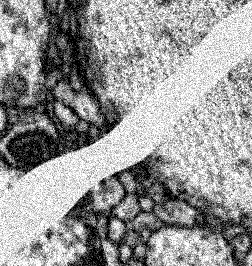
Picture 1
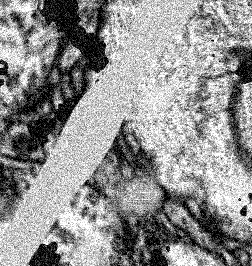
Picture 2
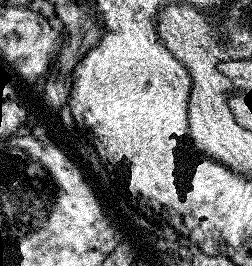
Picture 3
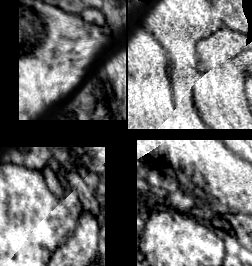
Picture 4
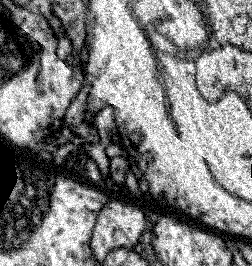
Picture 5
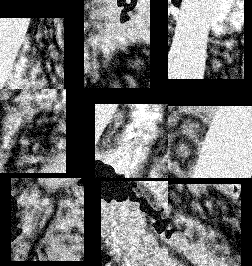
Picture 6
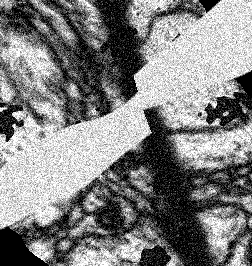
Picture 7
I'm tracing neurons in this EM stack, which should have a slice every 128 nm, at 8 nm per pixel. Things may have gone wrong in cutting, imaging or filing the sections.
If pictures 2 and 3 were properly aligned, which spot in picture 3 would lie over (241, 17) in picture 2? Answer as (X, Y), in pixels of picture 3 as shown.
(198, 21)

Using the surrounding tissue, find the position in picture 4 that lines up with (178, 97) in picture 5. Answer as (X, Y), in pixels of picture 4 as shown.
(171, 77)

